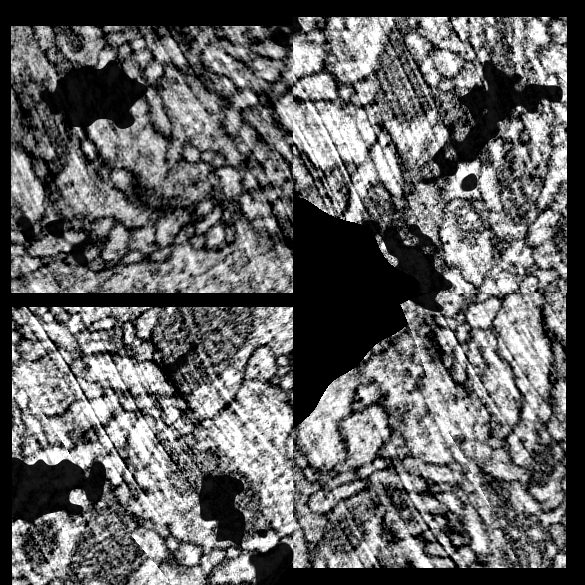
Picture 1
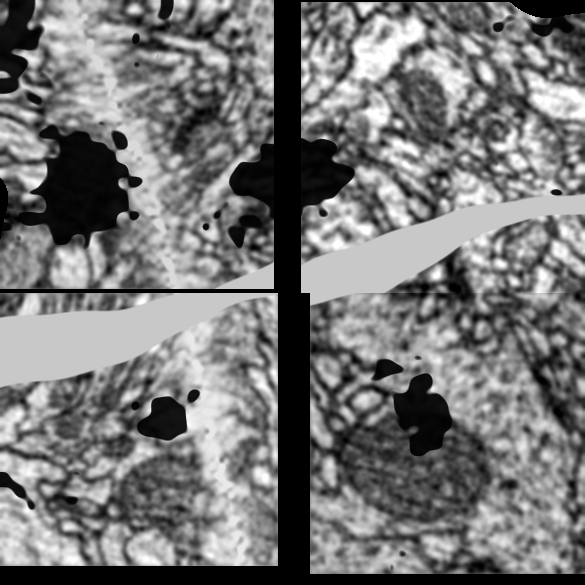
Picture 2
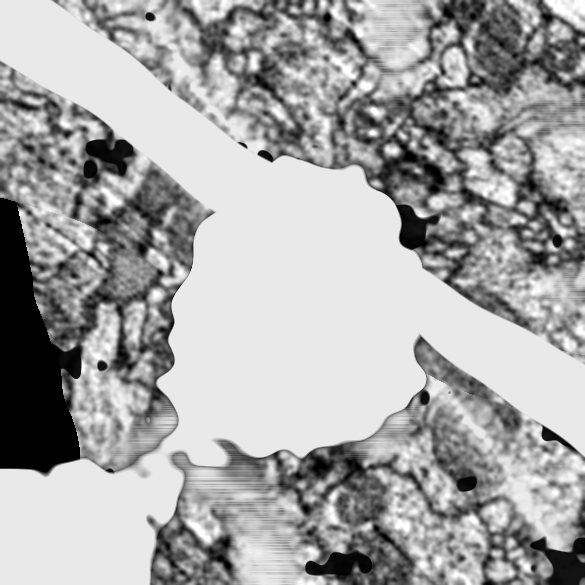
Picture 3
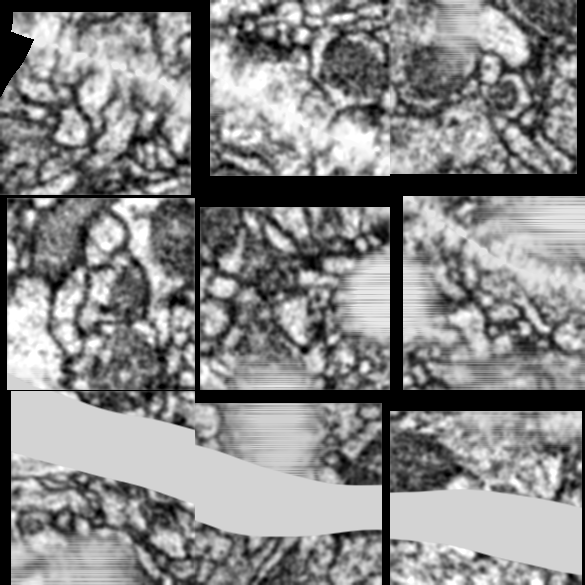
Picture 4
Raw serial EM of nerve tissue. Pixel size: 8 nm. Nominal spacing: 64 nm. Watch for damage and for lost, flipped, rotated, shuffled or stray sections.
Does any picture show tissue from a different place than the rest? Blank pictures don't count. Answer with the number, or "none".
none

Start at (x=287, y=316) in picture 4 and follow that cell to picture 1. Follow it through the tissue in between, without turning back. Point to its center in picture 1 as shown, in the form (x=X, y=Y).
(x=48, y=385)

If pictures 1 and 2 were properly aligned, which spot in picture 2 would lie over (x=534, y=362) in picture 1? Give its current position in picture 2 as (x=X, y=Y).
(x=374, y=69)

